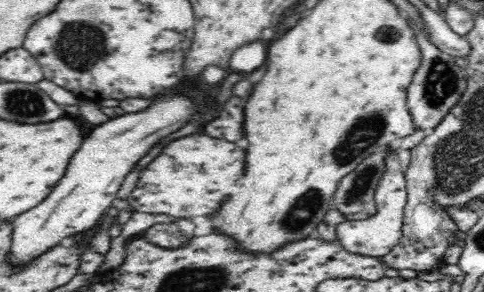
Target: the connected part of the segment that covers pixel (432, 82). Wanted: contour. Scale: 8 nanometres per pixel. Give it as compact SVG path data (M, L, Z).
M410 18L408 19L415 30L414 35L417 35L419 45L421 45L423 62L421 62L419 70L415 72L408 88L407 106L416 130L425 130L431 133L435 130L435 126L439 126L439 122L443 122L443 118L459 104L463 92L467 91L467 69L466 66L457 64L457 57L443 52L437 45L429 42L419 28L414 25L414 22Z

